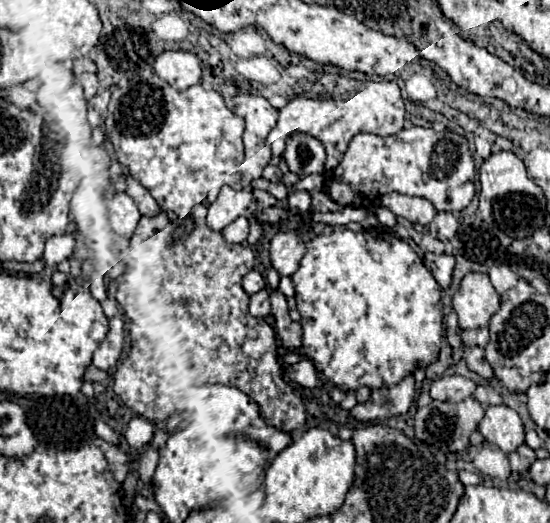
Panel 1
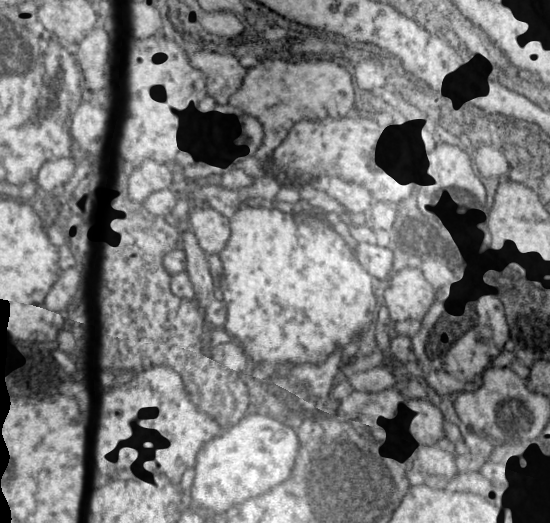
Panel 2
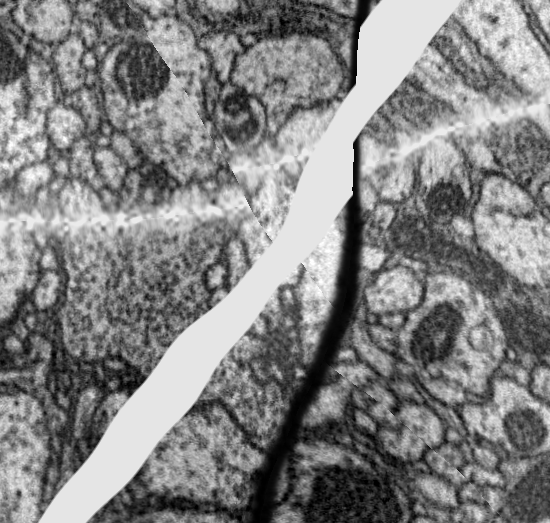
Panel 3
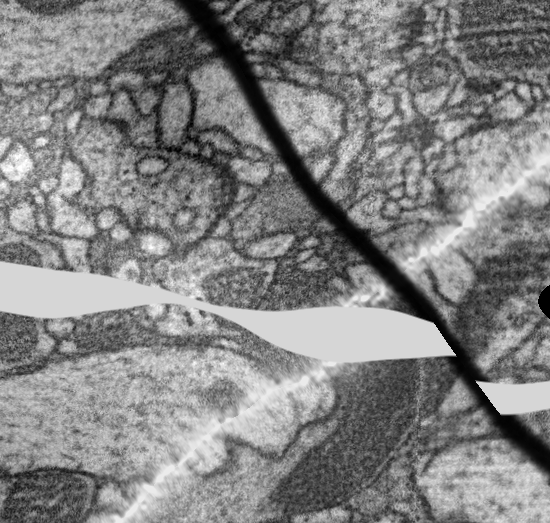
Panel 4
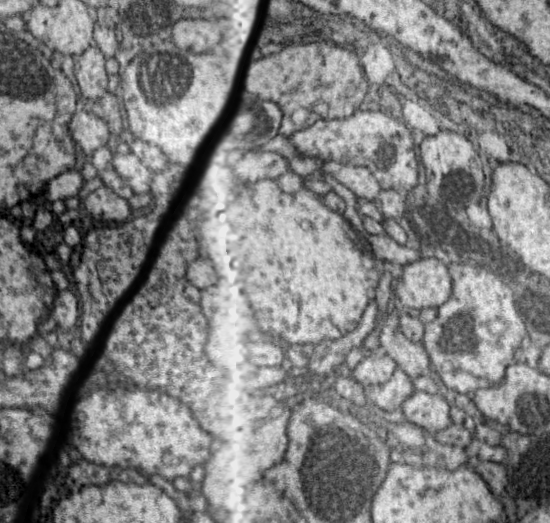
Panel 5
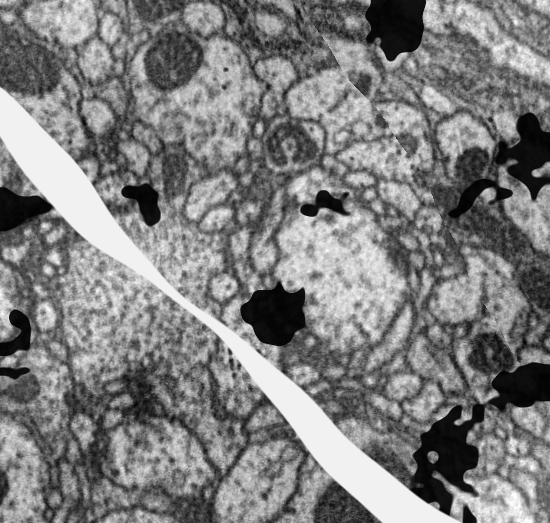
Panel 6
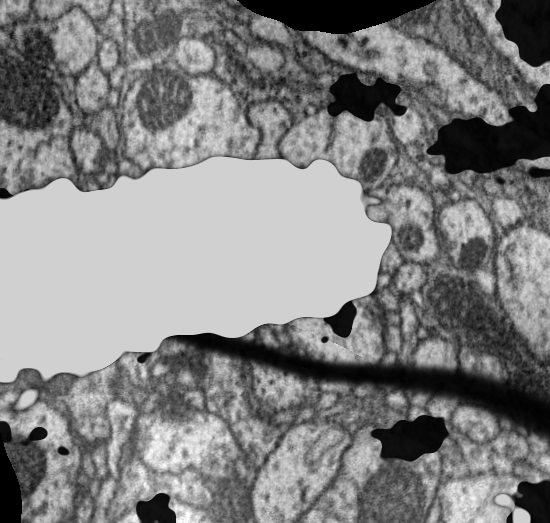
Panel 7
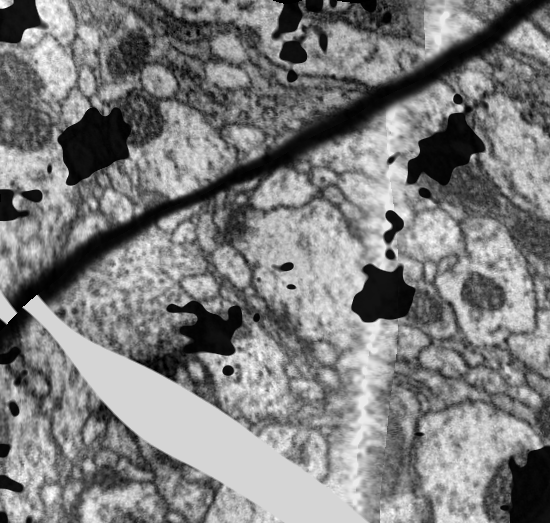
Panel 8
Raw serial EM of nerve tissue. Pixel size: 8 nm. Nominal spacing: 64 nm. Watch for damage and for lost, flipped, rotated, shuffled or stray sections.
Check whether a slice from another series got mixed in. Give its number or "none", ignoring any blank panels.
4

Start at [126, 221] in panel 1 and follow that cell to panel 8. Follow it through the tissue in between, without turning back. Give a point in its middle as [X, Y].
[120, 209]

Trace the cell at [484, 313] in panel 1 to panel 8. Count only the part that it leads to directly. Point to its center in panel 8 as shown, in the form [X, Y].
[438, 234]

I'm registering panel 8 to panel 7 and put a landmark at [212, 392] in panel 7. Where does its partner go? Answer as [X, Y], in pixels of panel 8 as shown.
[143, 454]

